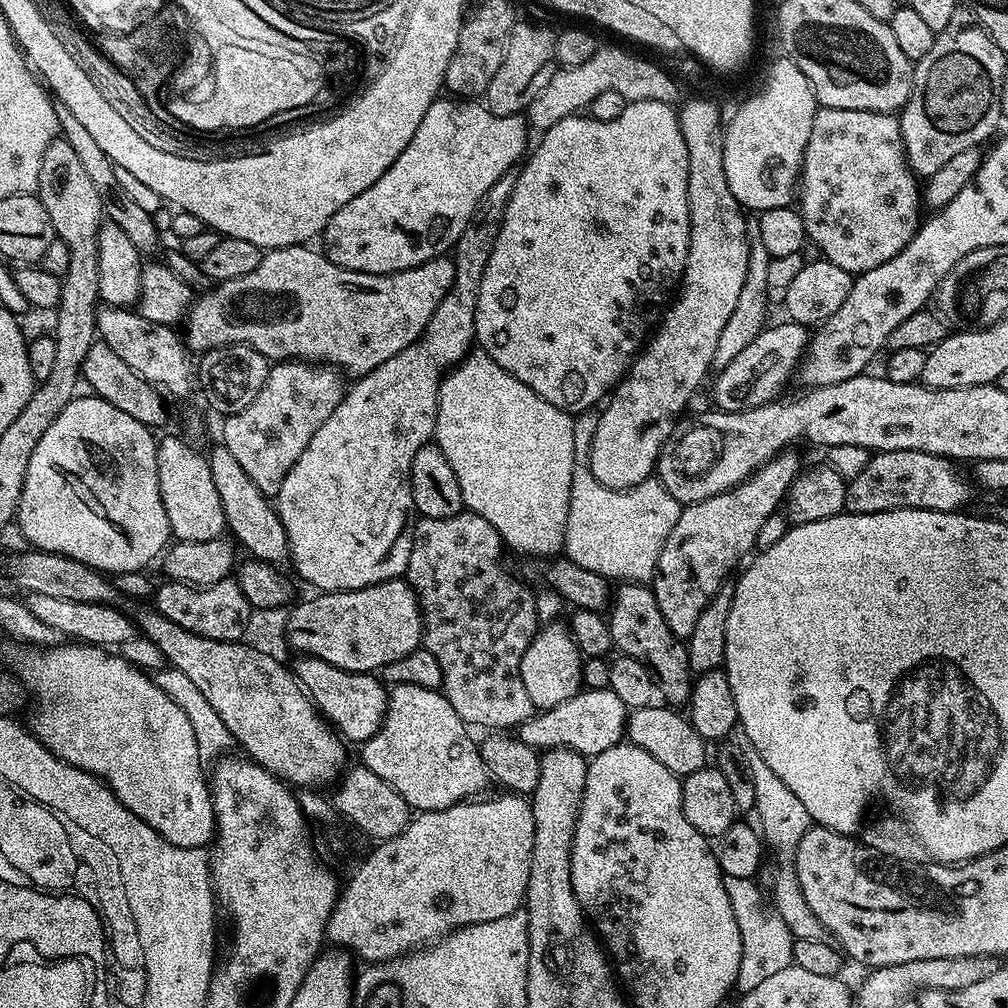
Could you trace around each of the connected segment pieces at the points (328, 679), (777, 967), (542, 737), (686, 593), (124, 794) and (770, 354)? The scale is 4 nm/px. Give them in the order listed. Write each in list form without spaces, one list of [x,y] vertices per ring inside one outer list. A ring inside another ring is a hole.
[[[300,656],[294,664],[294,675],[300,685],[320,711],[321,716],[340,733],[345,741],[353,740],[356,746],[374,738],[386,718],[388,709],[388,693],[383,679],[370,672],[351,672],[338,666],[330,666],[330,662],[322,662],[322,658]]]
[[[728,876],[724,879],[724,888],[730,898],[731,908],[734,910],[743,942],[742,962],[739,964],[738,978],[734,985],[741,995],[754,990],[759,983],[771,975],[793,965],[795,937],[784,923],[782,916],[778,914],[773,905],[768,903],[765,891],[763,894],[756,883],[755,879],[730,878]]]
[[[585,687],[566,698],[566,702],[558,702],[558,706],[537,711],[525,724],[520,725],[518,739],[535,750],[569,748],[580,756],[591,758],[621,743],[626,734],[629,711],[622,698],[618,698],[611,688]]]
[[[785,450],[730,490],[702,502],[683,505],[674,530],[668,532],[656,574],[650,581],[660,609],[666,614],[676,612],[677,618],[685,621],[690,614],[701,612],[716,597],[727,581],[724,579],[737,571],[736,563],[756,548],[758,530],[762,530],[766,518],[777,515],[779,508],[776,507],[785,503],[788,488],[801,471],[802,463],[796,450]]]
[[[72,642],[45,648],[35,646],[12,647],[16,648],[12,648],[8,652],[8,660],[12,663],[10,665],[11,671],[24,683],[27,695],[30,697],[30,708],[32,704],[30,731],[33,736],[38,738],[38,742],[42,742],[42,746],[46,746],[46,750],[50,750],[50,754],[54,754],[62,762],[66,762],[78,770],[86,770],[97,776],[99,780],[104,781],[110,791],[118,798],[118,802],[122,802],[122,806],[126,806],[126,810],[130,810],[130,814],[138,814],[138,818],[142,818],[142,822],[146,822],[146,826],[158,830],[158,834],[162,834],[162,838],[166,838],[166,842],[183,848],[204,848],[211,845],[216,831],[216,815],[212,809],[210,784],[206,779],[205,765],[199,756],[193,727],[182,707],[178,706],[174,702],[174,698],[170,698],[169,694],[166,694],[156,685],[153,677],[145,669],[134,667],[130,662],[126,662],[124,656],[99,644]]]
[[[783,322],[765,327],[756,338],[728,366],[715,373],[716,381],[712,384],[712,400],[717,409],[721,412],[741,412],[757,408],[763,404],[770,404],[781,395],[780,392],[788,384],[788,379],[793,379],[794,373],[799,369],[805,352],[808,351],[810,332],[803,324]]]

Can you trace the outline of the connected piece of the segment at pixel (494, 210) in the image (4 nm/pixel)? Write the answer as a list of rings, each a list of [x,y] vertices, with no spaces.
[[[515,171],[507,172],[486,194],[482,194],[476,212],[470,218],[466,230],[458,238],[451,253],[454,262],[454,286],[438,304],[438,310],[428,323],[428,329],[406,350],[394,354],[382,366],[359,377],[356,384],[347,389],[342,402],[318,426],[318,434],[310,438],[302,458],[294,462],[290,474],[274,497],[276,513],[288,535],[290,564],[308,584],[320,592],[349,592],[366,586],[381,584],[387,580],[403,577],[408,570],[410,550],[414,535],[414,509],[412,507],[412,463],[414,454],[433,439],[436,430],[436,415],[440,401],[440,382],[446,373],[455,368],[469,352],[473,351],[476,339],[476,307],[478,290],[482,286],[482,274],[498,230],[502,230],[502,218],[510,202],[510,194],[516,185]]]

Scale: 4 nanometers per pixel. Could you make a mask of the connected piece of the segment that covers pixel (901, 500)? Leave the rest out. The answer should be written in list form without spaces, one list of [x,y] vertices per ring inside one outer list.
[[[922,450],[875,453],[861,473],[847,481],[844,489],[844,512],[874,514],[899,508],[957,511],[967,505],[974,495],[969,477],[965,473],[964,477],[955,467],[959,468],[949,457],[935,456]]]

